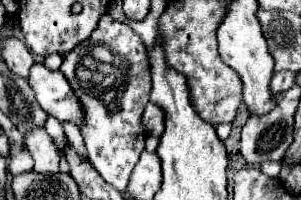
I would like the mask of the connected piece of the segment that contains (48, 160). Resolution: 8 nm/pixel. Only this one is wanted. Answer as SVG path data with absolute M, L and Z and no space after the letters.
M30 129L24 135L24 145L30 151L30 155L34 157L36 169L40 173L56 173L58 171L58 161L60 161L60 153L58 147L54 145L52 137L44 131L44 129Z

